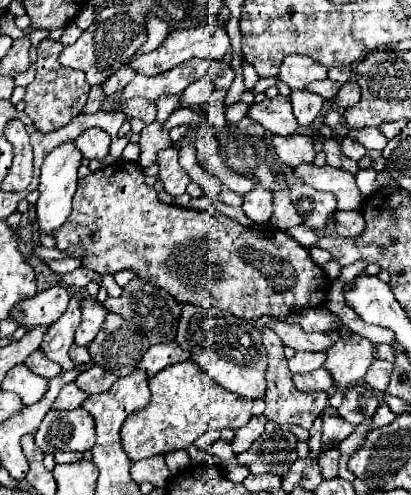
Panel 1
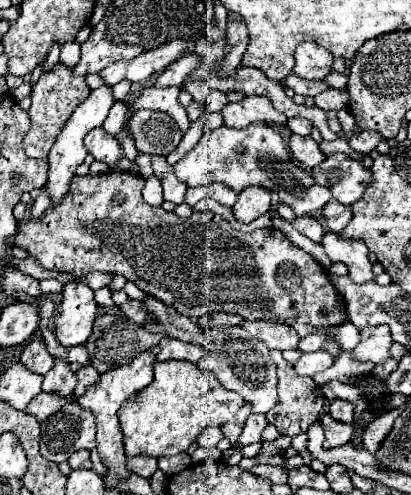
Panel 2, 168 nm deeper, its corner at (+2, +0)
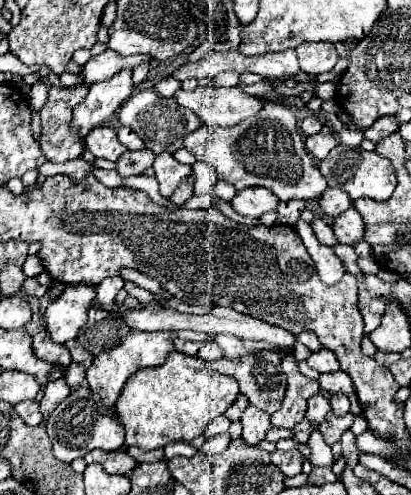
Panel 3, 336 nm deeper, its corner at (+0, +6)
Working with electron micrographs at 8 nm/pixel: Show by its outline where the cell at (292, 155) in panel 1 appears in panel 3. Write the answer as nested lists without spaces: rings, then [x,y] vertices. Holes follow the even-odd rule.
[[[324,126],[320,134],[306,138],[306,148],[310,150],[310,154],[316,160],[324,160],[334,146],[336,146],[336,138],[334,138],[334,134],[332,134],[332,130],[328,126]]]

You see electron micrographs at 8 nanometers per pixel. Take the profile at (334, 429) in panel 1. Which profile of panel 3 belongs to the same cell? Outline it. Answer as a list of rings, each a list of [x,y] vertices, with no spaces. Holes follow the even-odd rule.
[[[328,412],[324,422],[318,426],[318,430],[322,432],[326,444],[332,446],[332,444],[336,444],[340,440],[342,432],[346,432],[352,426],[352,422],[354,422],[354,414],[352,412],[344,414],[344,416],[334,416],[334,412]]]

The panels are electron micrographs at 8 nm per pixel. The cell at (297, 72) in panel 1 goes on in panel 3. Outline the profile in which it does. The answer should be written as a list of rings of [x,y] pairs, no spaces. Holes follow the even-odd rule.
[[[304,42],[302,46],[296,48],[296,52],[298,52],[300,68],[312,76],[330,72],[338,62],[336,48],[330,42],[308,42],[308,44]]]

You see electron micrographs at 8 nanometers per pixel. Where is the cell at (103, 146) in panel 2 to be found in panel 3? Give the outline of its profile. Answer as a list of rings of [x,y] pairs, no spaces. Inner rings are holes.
[[[98,126],[90,130],[86,136],[86,146],[96,158],[104,158],[112,162],[116,162],[128,150],[124,144],[120,144],[116,130],[108,126]]]

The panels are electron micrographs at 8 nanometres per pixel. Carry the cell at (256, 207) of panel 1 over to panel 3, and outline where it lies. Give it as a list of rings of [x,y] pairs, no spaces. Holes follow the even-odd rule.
[[[246,188],[236,192],[236,196],[230,200],[232,208],[240,214],[240,216],[248,216],[248,218],[260,218],[264,212],[276,210],[278,208],[278,196],[272,194],[266,188]]]

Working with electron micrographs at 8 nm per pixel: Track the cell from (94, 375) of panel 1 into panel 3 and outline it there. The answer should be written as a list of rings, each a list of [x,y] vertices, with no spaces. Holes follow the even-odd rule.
[[[72,362],[72,364],[68,366],[64,378],[66,378],[66,384],[68,384],[70,388],[80,386],[80,382],[82,382],[84,376],[86,376],[86,366],[88,366],[88,364],[80,364],[80,362]]]

